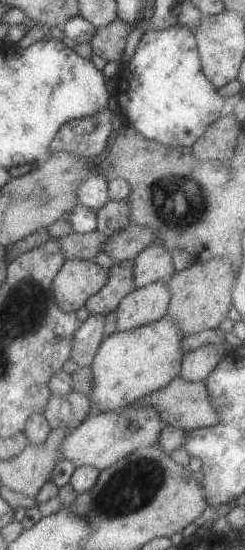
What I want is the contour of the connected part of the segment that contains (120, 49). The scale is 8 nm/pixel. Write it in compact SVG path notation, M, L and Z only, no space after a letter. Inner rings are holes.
M118 18L108 26L96 27L96 34L94 34L92 42L89 42L93 54L98 54L104 60L119 62L124 54L127 38L132 30L133 26L130 23Z

